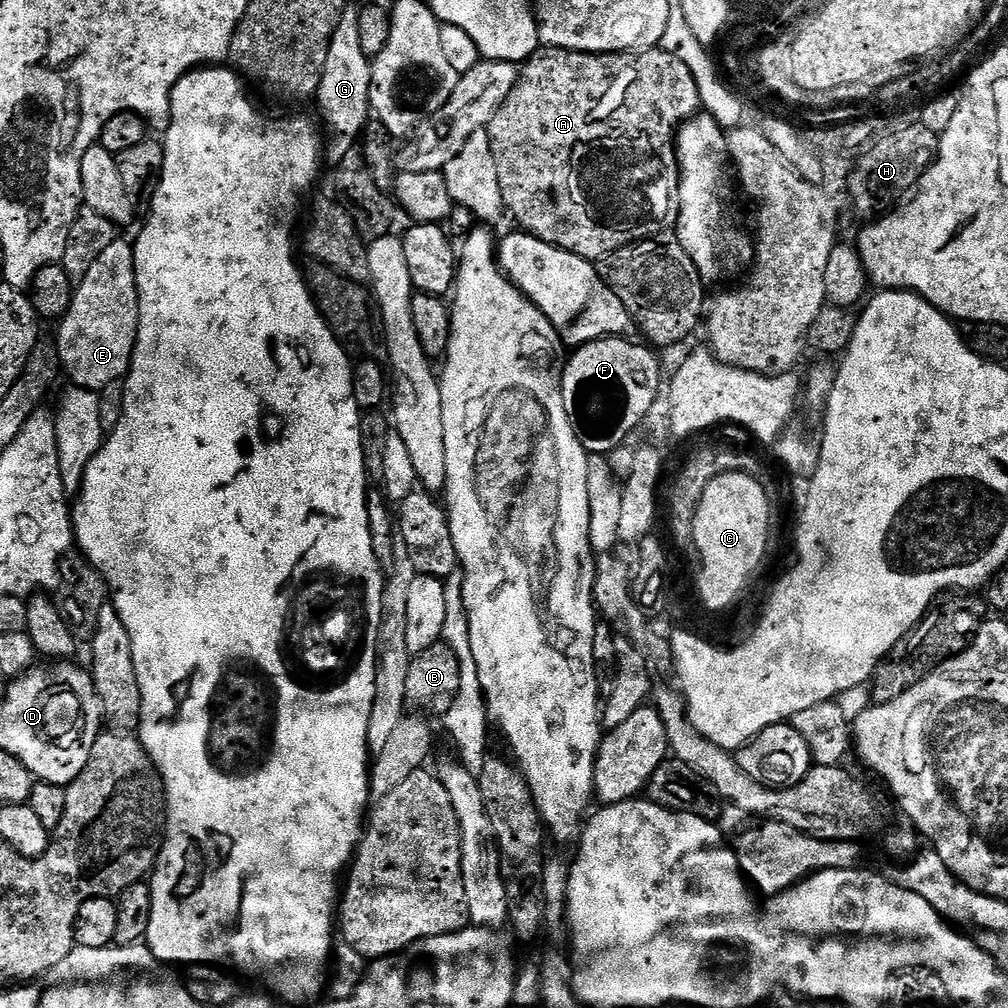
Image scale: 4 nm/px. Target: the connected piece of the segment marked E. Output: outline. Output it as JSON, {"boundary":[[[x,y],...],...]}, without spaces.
{"boundary":[[[118,238],[114,242],[110,242],[110,246],[106,246],[106,250],[102,250],[102,254],[98,254],[98,258],[94,258],[94,262],[90,266],[90,270],[86,270],[86,274],[75,285],[72,301],[68,307],[68,313],[59,321],[60,333],[54,337],[56,349],[60,352],[60,366],[65,377],[69,376],[71,383],[77,388],[91,388],[93,390],[101,390],[110,382],[115,380],[124,380],[128,374],[128,368],[132,365],[132,351],[136,345],[136,331],[138,330],[138,290],[136,289],[136,271],[134,270],[134,256],[132,254],[132,244],[124,241],[124,238]]]}

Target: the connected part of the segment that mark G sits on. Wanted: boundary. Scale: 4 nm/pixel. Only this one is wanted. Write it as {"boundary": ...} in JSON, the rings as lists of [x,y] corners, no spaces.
{"boundary":[[[349,4],[344,8],[338,28],[331,38],[329,53],[323,67],[319,90],[316,95],[318,110],[324,122],[324,158],[329,165],[349,159],[355,142],[364,131],[371,115],[369,88],[372,85],[370,58],[362,50],[359,41],[358,14],[360,8]]]}

